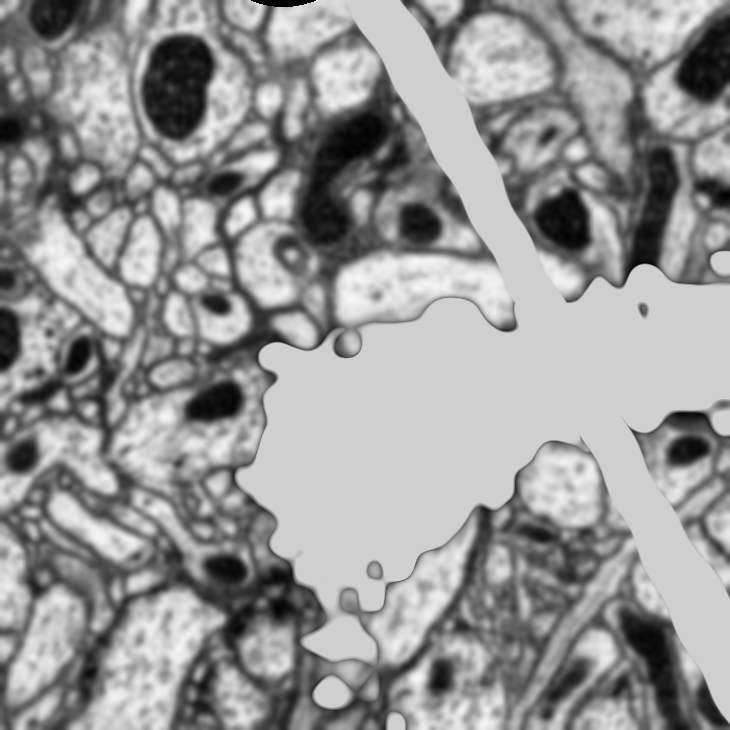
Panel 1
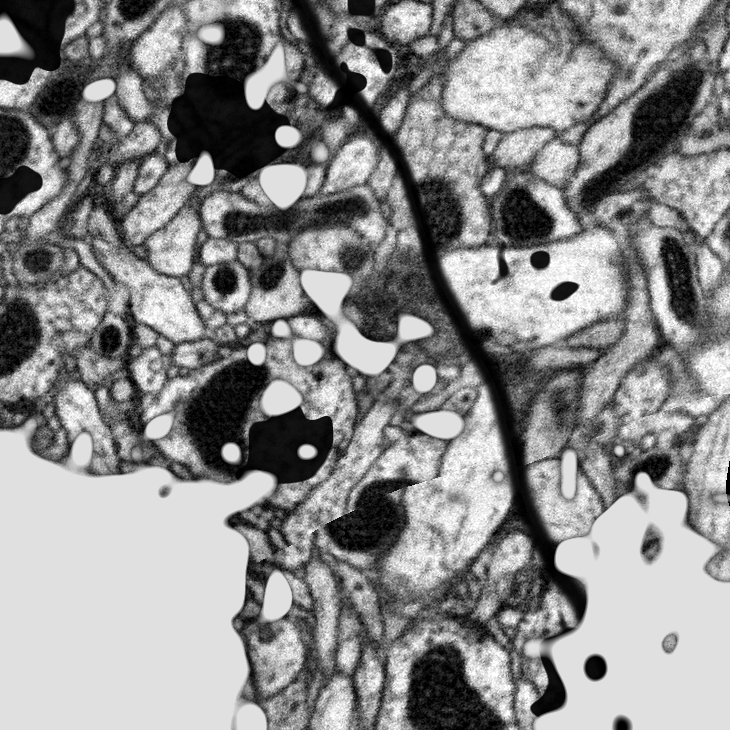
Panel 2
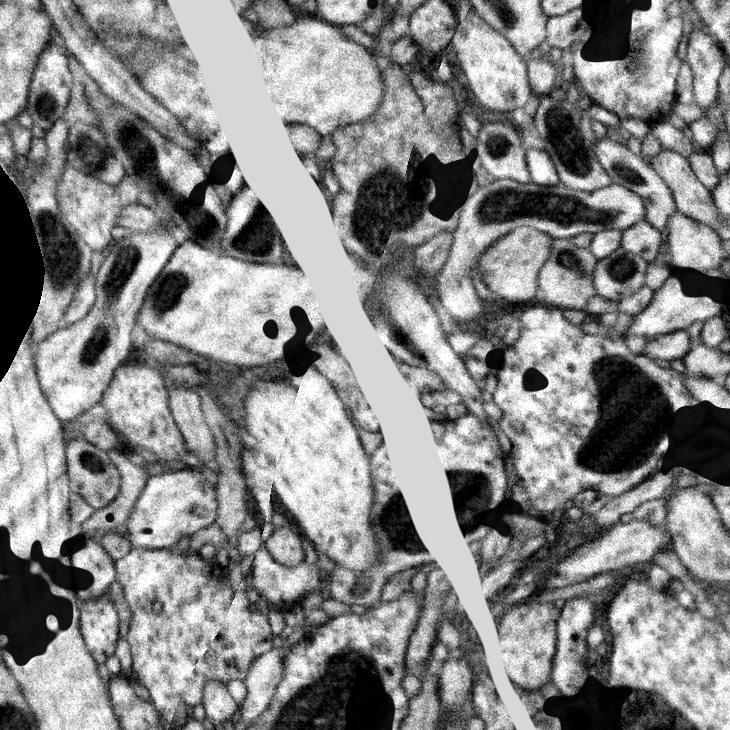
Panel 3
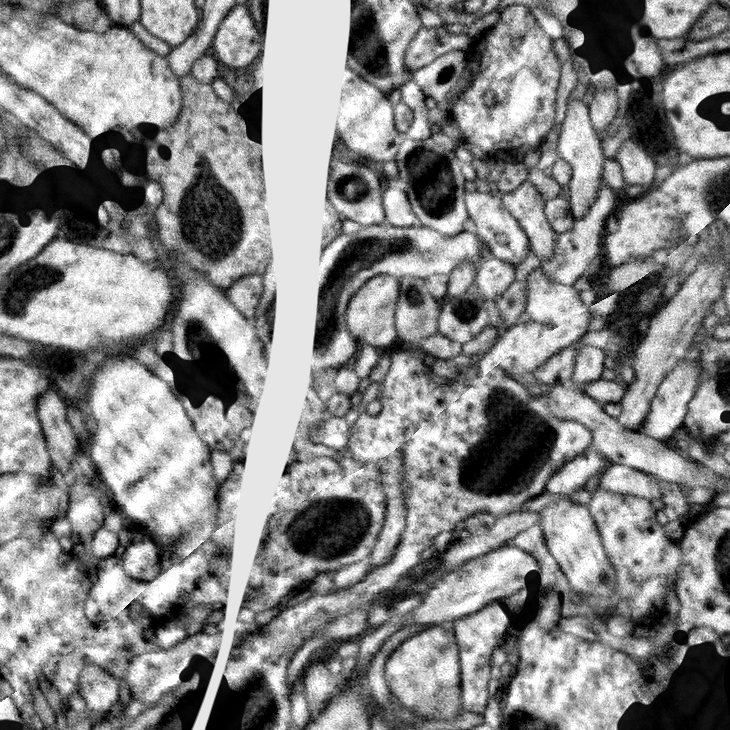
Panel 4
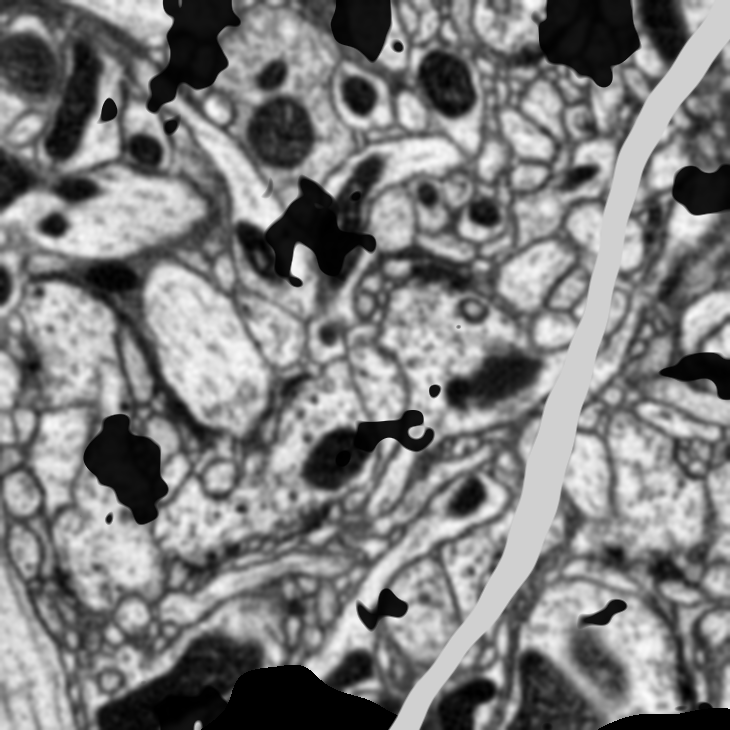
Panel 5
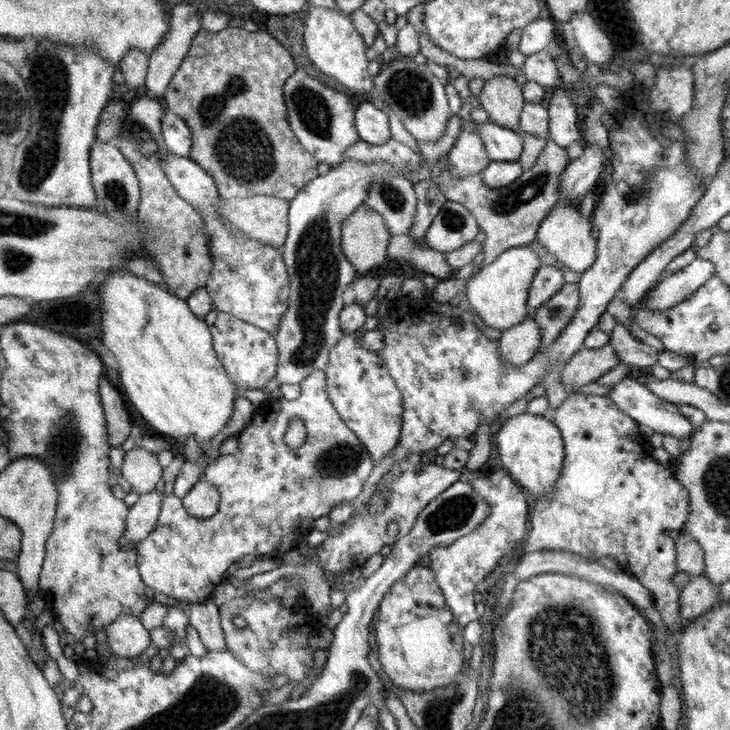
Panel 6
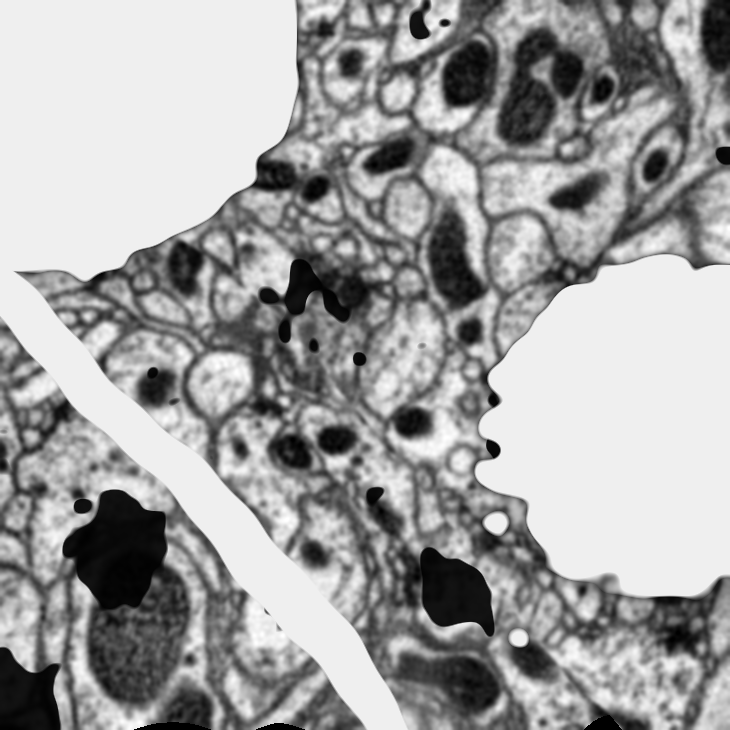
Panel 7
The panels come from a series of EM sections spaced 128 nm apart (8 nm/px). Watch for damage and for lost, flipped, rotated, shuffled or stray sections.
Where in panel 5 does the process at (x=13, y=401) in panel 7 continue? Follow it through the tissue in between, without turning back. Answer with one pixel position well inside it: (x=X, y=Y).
(x=677, y=423)

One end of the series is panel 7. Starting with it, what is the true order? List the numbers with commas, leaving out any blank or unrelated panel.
7, 6, 5, 4, 3, 2, 1

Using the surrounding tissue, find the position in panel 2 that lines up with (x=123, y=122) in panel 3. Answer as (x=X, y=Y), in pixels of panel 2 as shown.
(x=665, y=101)

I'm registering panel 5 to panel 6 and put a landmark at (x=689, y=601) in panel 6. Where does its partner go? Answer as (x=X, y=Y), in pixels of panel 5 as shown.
(x=720, y=620)

